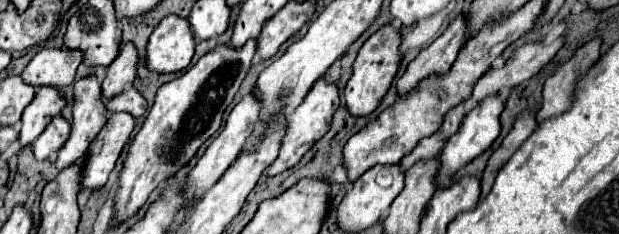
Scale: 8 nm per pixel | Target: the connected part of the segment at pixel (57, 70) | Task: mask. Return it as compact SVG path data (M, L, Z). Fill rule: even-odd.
M67 47L41 49L23 71L23 81L29 85L67 87L75 81L75 71L81 65L83 53Z

